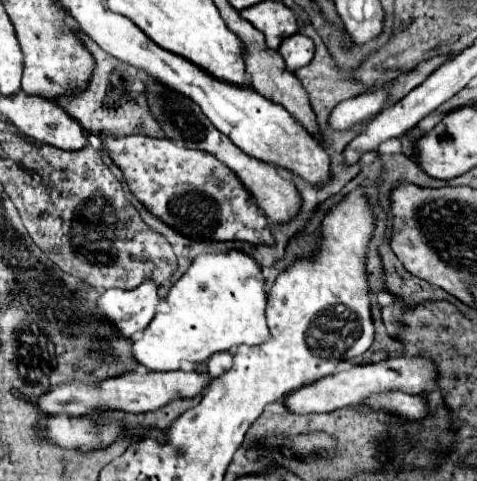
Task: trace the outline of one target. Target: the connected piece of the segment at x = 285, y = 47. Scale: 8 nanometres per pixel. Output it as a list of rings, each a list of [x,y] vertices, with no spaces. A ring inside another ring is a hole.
[[[295,33],[295,35],[291,35],[289,39],[285,39],[281,43],[279,53],[285,59],[289,71],[297,71],[297,69],[305,67],[313,59],[315,43],[309,37],[305,37],[301,33]]]

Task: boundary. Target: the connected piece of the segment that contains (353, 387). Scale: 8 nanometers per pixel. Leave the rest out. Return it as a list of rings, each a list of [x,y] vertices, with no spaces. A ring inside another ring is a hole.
[[[401,357],[401,359],[383,359],[377,363],[355,365],[347,371],[339,371],[337,375],[323,377],[311,385],[291,391],[283,397],[283,409],[289,413],[329,413],[347,405],[357,405],[363,399],[375,393],[387,391],[407,391],[407,393],[423,393],[429,381],[435,381],[437,367],[423,357]]]

